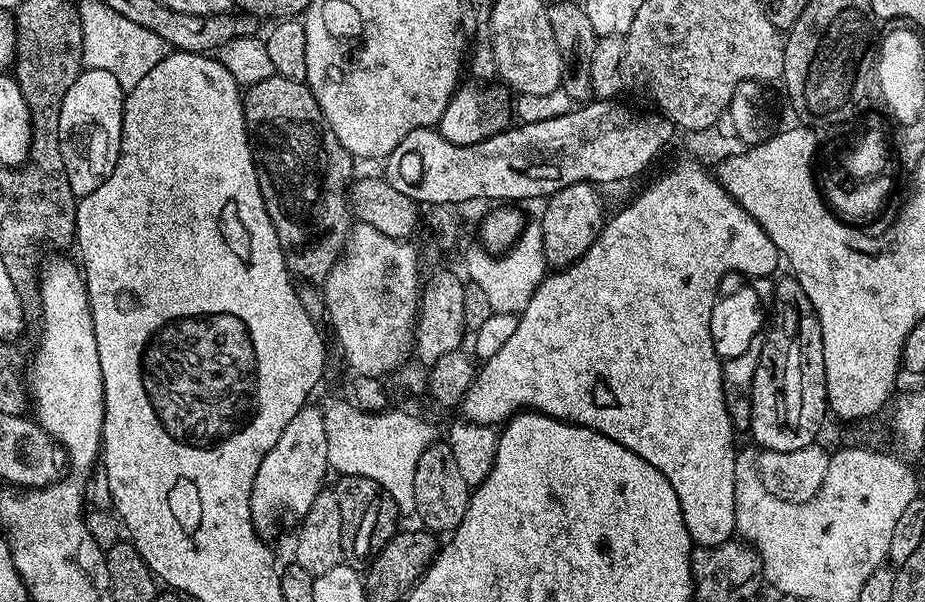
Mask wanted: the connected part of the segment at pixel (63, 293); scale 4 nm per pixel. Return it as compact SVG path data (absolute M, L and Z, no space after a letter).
M56 260L41 271L40 304L43 317L39 329L40 345L36 348L36 357L31 357L26 372L26 388L31 399L36 399L36 423L64 447L71 471L84 476L95 460L97 463L102 452L104 387L88 288L84 285L81 269L73 261L72 264L68 260Z

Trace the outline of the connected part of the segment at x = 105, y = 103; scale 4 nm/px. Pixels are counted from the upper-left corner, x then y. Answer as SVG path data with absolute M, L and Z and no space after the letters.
M84 68L80 76L66 90L58 114L58 142L62 162L70 178L70 186L77 198L89 196L114 170L122 142L122 118L126 89L118 86L118 78L107 70Z

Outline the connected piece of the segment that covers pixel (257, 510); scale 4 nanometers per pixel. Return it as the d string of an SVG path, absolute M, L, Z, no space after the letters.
M305 406L290 418L286 430L282 430L282 438L274 442L270 454L266 454L262 466L258 466L250 494L250 510L259 536L271 538L279 530L280 520L303 520L310 506L314 506L314 498L318 498L321 488L325 487L324 475L330 472L326 422L323 411L312 407Z

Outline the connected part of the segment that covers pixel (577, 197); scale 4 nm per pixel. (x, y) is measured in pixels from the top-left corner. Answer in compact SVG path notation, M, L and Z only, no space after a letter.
M578 182L547 197L543 205L544 217L539 217L538 223L542 230L542 250L549 269L569 268L571 264L581 260L586 250L590 250L590 246L594 246L606 223L604 200L600 197L600 192L601 189L597 185Z

